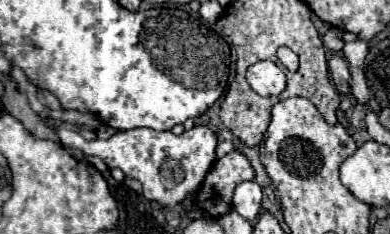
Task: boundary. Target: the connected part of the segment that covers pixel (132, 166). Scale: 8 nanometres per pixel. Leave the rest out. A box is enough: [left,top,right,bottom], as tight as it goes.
[57,126,217,208]

